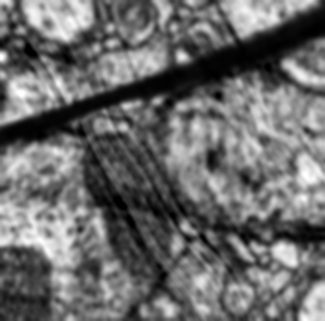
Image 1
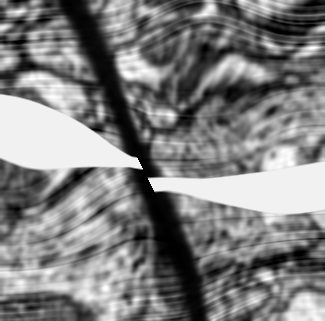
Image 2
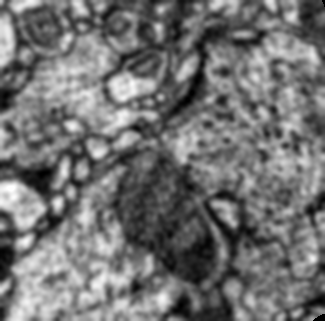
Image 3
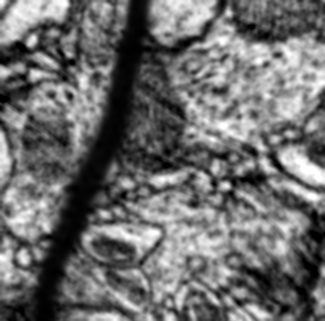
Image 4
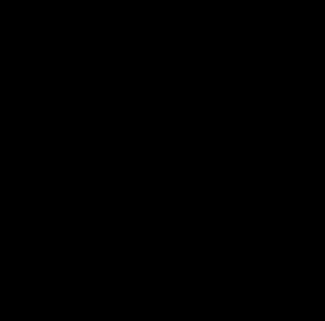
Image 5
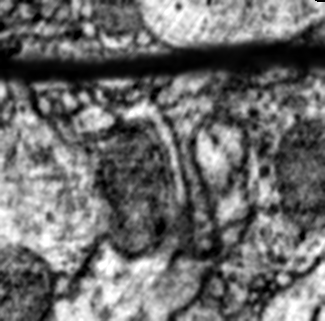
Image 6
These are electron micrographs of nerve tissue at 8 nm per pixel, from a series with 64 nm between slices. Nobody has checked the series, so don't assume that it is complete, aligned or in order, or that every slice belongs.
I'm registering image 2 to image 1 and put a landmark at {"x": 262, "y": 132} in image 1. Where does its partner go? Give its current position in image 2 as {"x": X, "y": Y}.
{"x": 236, "y": 156}

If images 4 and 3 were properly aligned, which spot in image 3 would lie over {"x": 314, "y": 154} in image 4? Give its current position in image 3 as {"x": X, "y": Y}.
{"x": 0, "y": 220}

